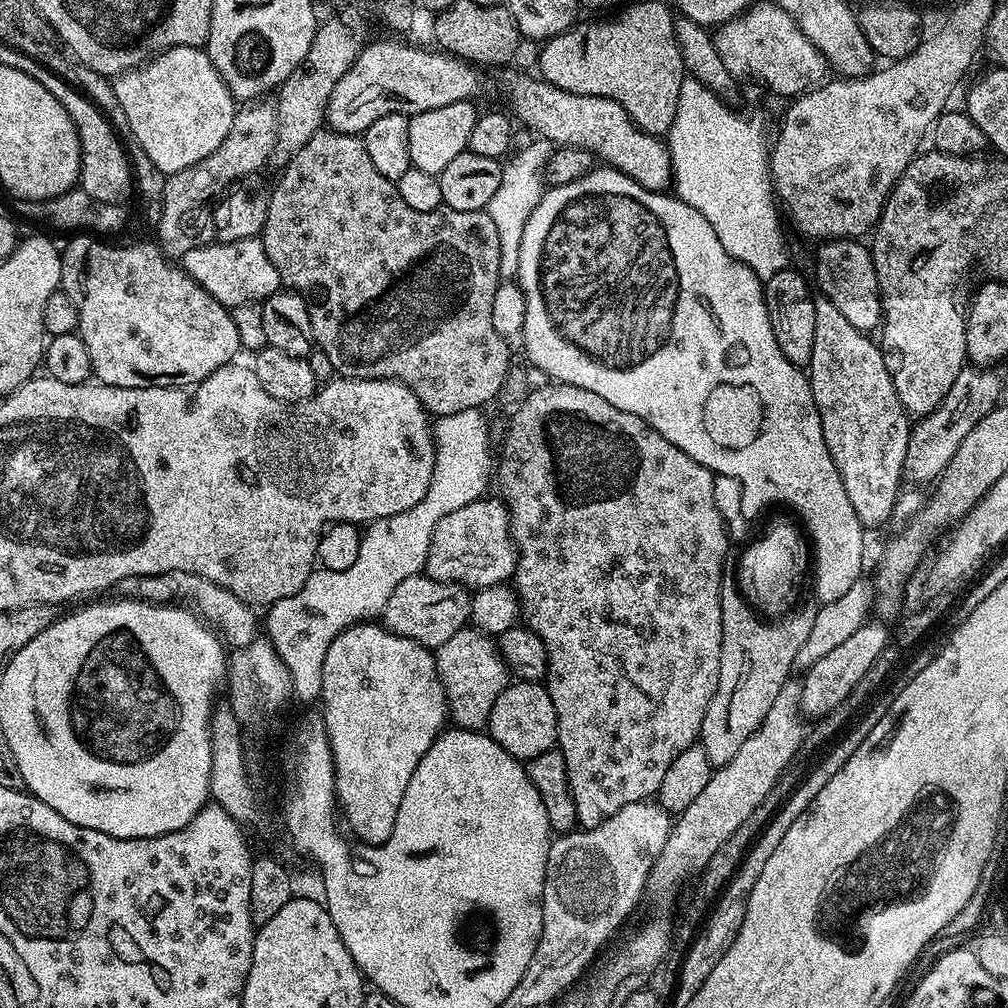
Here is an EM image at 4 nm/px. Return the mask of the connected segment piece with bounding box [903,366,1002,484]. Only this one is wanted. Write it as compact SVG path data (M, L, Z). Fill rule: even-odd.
M966 366L954 378L954 386L946 393L946 398L930 414L919 417L911 425L909 441L906 447L906 458L903 470L905 481L913 480L922 484L926 480L935 481L943 472L944 467L954 458L962 438L974 430L974 426L983 416L990 414L990 410L1001 403L1000 376L992 366Z

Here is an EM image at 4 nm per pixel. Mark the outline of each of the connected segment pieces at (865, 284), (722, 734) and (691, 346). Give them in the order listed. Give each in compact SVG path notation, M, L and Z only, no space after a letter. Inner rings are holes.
M841 238L839 240L829 240L825 239L823 241L824 244L821 246L820 249L816 252L816 280L814 276L814 284L815 287L818 289L818 292L822 295L825 295L826 298L830 300L835 306L838 306L838 311L850 322L850 324L858 329L858 331L863 333L871 333L873 330L879 329L882 324L882 301L880 298L880 287L878 286L878 274L874 270L874 262L872 261L872 254L867 243L861 242L859 239L856 238Z
M725 570L720 579L722 602L722 650L718 670L718 690L710 698L710 706L702 718L699 743L706 750L706 758L714 766L730 762L738 754L738 746L758 730L766 710L774 706L778 690L793 675L796 655L814 626L816 608L797 607L791 614L769 622L754 611L740 595L736 577Z
M593 167L592 171L574 182L554 184L545 191L526 221L518 249L518 268L514 280L525 296L522 339L524 338L524 352L528 355L527 363L531 367L541 368L553 381L573 384L582 390L590 390L590 394L598 394L598 398L606 398L610 406L618 406L618 410L626 410L626 414L634 414L645 420L666 438L666 442L690 454L694 462L706 466L716 476L729 476L737 480L742 490L744 516L755 518L771 500L781 500L796 508L795 515L802 521L810 537L810 548L814 553L814 576L816 572L816 596L820 604L834 602L834 598L846 594L846 590L850 590L850 586L861 579L866 529L854 514L838 467L823 441L822 422L819 421L819 412L811 396L811 382L801 369L786 359L782 350L778 350L760 277L732 257L726 246L722 246L718 234L714 234L714 226L710 226L710 222L706 222L706 218L702 218L702 214L698 214L694 206L682 202L675 195L646 190L617 168Z

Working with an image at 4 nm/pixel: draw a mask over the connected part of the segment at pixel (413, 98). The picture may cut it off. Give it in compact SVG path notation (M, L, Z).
M399 39L376 40L365 43L364 49L358 54L358 58L338 78L338 86L328 99L326 111L326 124L333 132L345 132L351 136L363 134L368 127L378 118L382 118L391 112L400 112L403 116L413 117L426 110L438 110L438 106L450 106L450 102L462 102L472 100L480 92L480 76L475 67L466 60L459 60L456 56L449 56L443 50L431 50L427 52L424 48L415 48L412 44L399 44Z

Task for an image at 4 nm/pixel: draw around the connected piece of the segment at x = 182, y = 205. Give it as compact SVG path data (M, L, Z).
M248 102L237 107L230 134L222 138L222 146L202 162L186 170L171 173L166 179L162 202L162 218L158 225L158 243L169 258L183 258L186 250L194 250L216 240L212 210L218 197L244 176L253 175L256 160L268 164L276 145L276 105L272 102Z

